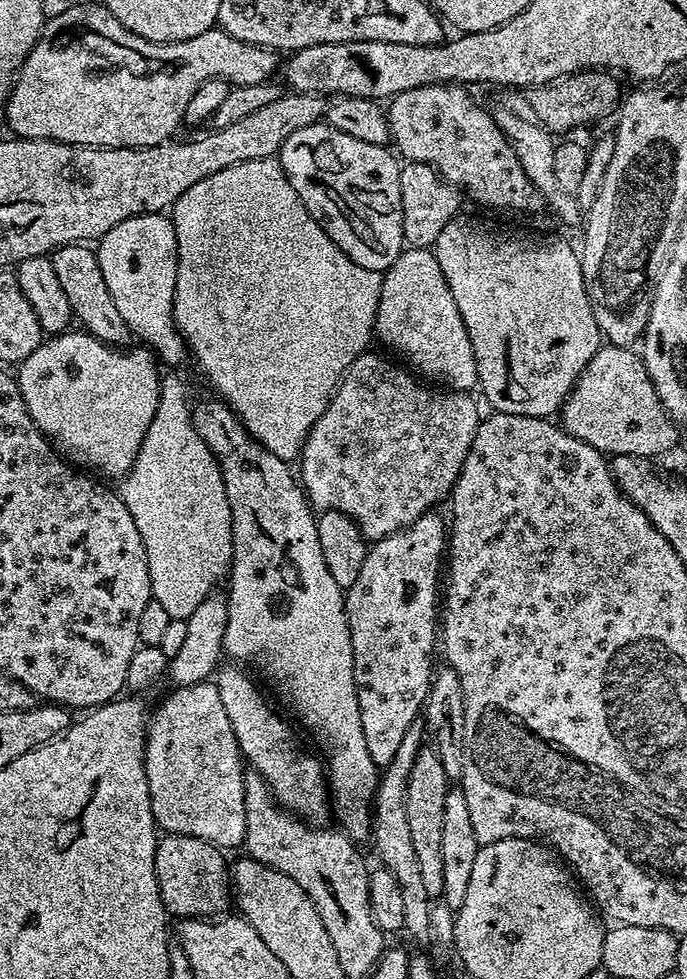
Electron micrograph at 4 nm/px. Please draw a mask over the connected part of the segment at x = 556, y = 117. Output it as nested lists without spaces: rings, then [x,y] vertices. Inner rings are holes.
[[[608,70],[574,72],[549,84],[527,89],[526,97],[533,111],[533,119],[548,132],[558,134],[568,132],[571,128],[580,128],[583,124],[592,124],[611,112],[613,115],[621,103],[622,91],[619,82],[612,76],[615,75]]]

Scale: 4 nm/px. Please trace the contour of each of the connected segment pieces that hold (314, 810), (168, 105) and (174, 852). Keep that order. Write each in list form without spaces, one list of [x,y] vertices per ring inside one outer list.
[[[221,663],[214,673],[214,696],[226,709],[228,727],[238,742],[241,757],[251,771],[257,772],[273,801],[281,809],[289,808],[284,810],[297,812],[292,814],[309,825],[323,825],[323,820],[328,816],[328,788],[324,785],[325,761],[319,755],[316,757],[303,752],[291,726],[268,705],[267,698],[244,673],[247,671],[239,663],[227,663]]]
[[[93,2],[90,5],[73,6],[70,10],[63,11],[58,17],[45,19],[44,28],[40,31],[40,37],[36,39],[36,45],[29,50],[28,55],[24,57],[24,63],[15,73],[7,101],[3,105],[3,108],[5,107],[4,116],[8,119],[9,130],[12,131],[9,133],[22,140],[57,140],[63,144],[85,144],[91,148],[149,148],[175,137],[172,135],[175,134],[176,127],[181,127],[184,111],[190,98],[194,98],[194,93],[203,84],[211,80],[227,80],[232,86],[265,83],[271,77],[268,75],[276,68],[276,56],[277,53],[273,49],[263,44],[251,44],[245,40],[234,38],[219,26],[213,26],[210,30],[198,34],[198,38],[179,40],[169,44],[150,42],[146,38],[134,34],[134,30],[122,26],[122,22],[118,22],[118,18],[114,18],[114,14],[110,14],[110,10],[104,7],[103,3]]]
[[[168,834],[157,843],[156,877],[164,911],[169,917],[198,920],[216,918],[229,911],[228,899],[234,896],[234,880],[224,856],[225,853],[216,845],[193,836]]]

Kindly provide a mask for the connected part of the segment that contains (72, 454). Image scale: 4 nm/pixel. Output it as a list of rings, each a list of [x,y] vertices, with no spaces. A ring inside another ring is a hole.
[[[65,330],[45,339],[40,347],[23,357],[18,368],[20,393],[32,421],[48,437],[52,447],[73,465],[84,470],[97,468],[100,472],[127,473],[160,401],[162,375],[156,369],[158,361],[147,347],[136,346],[133,352],[124,352],[128,350],[117,350],[88,332],[72,331]]]

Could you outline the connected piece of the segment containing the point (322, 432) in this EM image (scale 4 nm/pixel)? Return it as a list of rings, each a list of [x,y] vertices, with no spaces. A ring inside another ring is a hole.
[[[372,351],[361,352],[340,377],[328,407],[304,437],[298,457],[298,480],[309,505],[317,513],[346,514],[360,525],[360,534],[368,542],[401,531],[425,512],[435,509],[435,504],[443,500],[445,503],[451,497],[482,419],[482,412],[476,409],[467,391],[429,386],[407,367],[399,368],[394,361]]]

